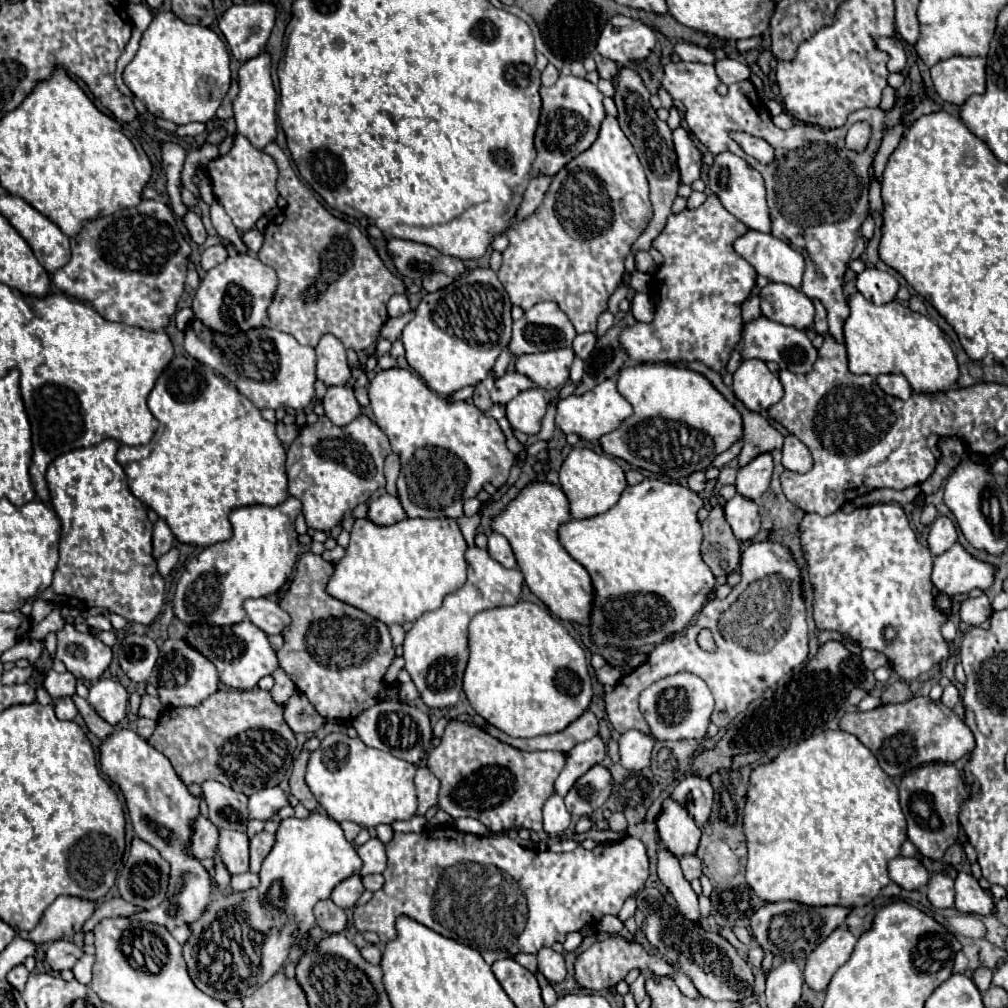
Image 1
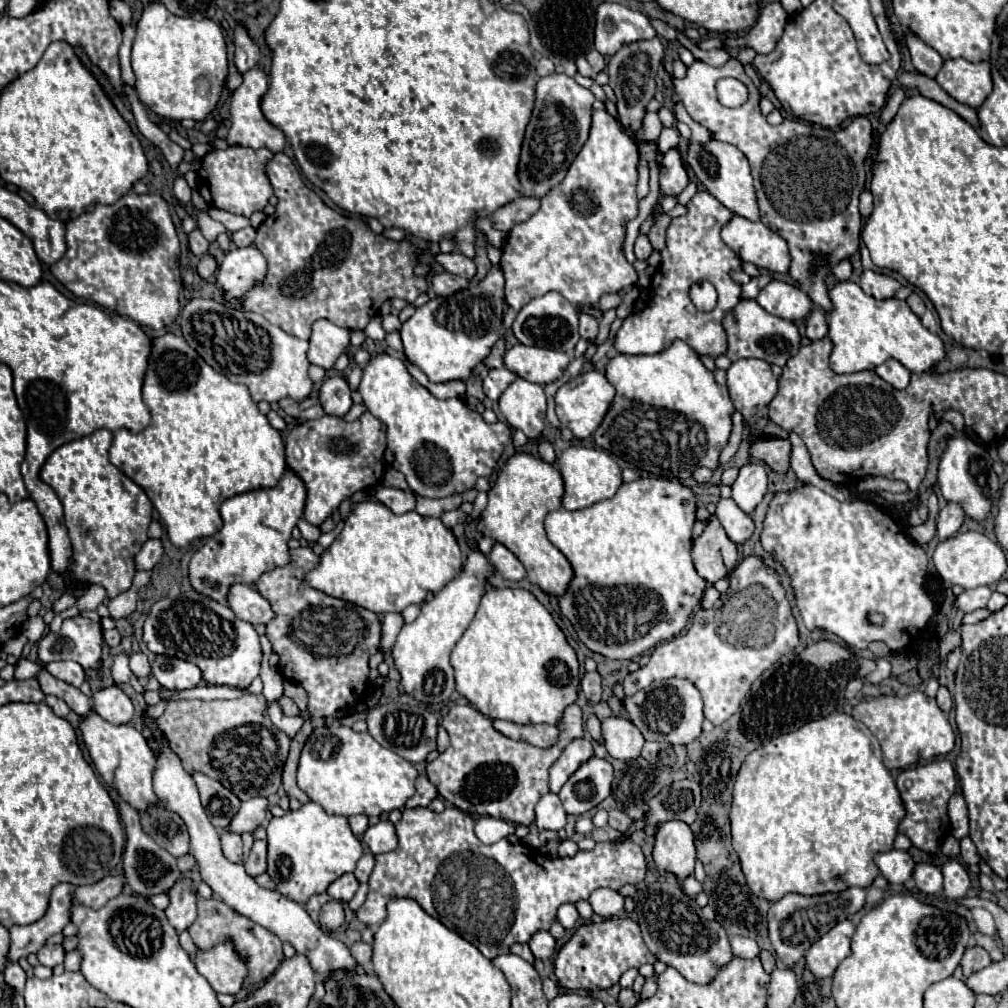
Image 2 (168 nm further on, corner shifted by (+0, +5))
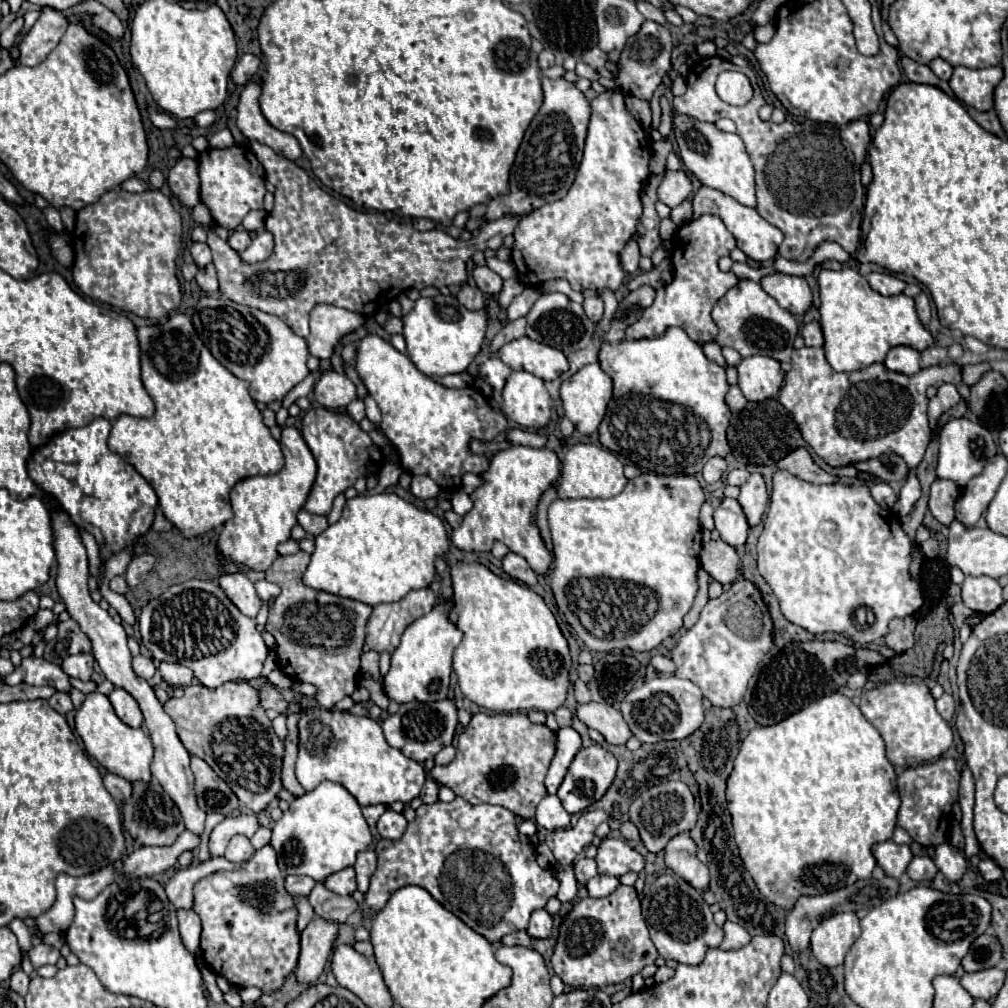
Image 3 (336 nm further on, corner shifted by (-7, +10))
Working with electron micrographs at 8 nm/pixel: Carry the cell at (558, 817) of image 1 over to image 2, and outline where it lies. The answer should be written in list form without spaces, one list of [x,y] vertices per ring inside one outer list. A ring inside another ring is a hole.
[[[547,793],[539,799],[539,803],[535,805],[535,825],[543,831],[561,831],[565,827],[565,819],[567,813],[561,807],[561,801],[555,793]]]

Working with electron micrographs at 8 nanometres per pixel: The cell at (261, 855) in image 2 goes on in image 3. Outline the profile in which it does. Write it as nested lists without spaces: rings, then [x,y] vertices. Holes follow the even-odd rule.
[[[270,844],[234,872],[214,872],[194,886],[194,912],[202,920],[200,950],[206,966],[226,976],[234,986],[256,986],[274,992],[296,968],[300,934],[296,930],[298,910],[294,898],[284,890],[284,880]]]

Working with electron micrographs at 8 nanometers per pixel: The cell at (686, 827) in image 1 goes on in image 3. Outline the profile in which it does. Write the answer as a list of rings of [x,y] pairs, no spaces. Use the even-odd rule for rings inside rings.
[[[682,832],[670,840],[670,844],[664,848],[664,860],[666,866],[672,868],[678,876],[682,876],[688,884],[694,888],[708,888],[708,866],[702,864],[696,856],[698,846],[690,838],[688,832]]]

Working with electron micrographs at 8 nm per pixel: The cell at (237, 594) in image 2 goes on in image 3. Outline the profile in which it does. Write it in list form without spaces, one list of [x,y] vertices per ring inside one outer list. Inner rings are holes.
[[[240,572],[224,574],[218,580],[218,584],[242,614],[256,618],[256,614],[262,606],[262,598],[258,596],[254,584],[248,580],[246,574],[240,574]]]

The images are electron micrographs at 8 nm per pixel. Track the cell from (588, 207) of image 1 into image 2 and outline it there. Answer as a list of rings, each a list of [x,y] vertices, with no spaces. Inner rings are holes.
[[[601,109],[601,111],[593,111],[593,123],[591,123],[589,139],[585,141],[583,149],[577,153],[575,161],[571,163],[571,167],[569,167],[569,171],[567,171],[563,183],[557,185],[555,189],[551,189],[551,193],[541,199],[541,207],[539,207],[539,211],[537,211],[533,217],[529,217],[529,219],[523,221],[523,223],[517,223],[517,225],[509,231],[507,243],[505,243],[505,247],[503,247],[503,257],[501,257],[501,269],[503,269],[503,275],[505,275],[505,301],[507,301],[509,307],[513,307],[513,309],[519,311],[519,309],[521,309],[523,305],[527,305],[531,299],[541,297],[541,295],[545,295],[547,291],[557,291],[557,293],[561,293],[561,295],[563,295],[567,301],[571,301],[577,309],[579,309],[581,305],[591,307],[593,303],[599,301],[601,295],[605,295],[605,293],[619,293],[619,291],[623,291],[623,289],[627,289],[627,287],[631,287],[631,285],[637,283],[637,271],[633,269],[633,265],[631,265],[631,263],[625,259],[625,255],[623,255],[625,225],[627,225],[631,219],[637,217],[637,197],[635,197],[635,187],[637,187],[637,177],[639,177],[639,175],[637,175],[637,163],[639,163],[639,151],[637,151],[635,141],[619,127],[619,123],[617,123],[607,111],[603,111],[603,109]]]

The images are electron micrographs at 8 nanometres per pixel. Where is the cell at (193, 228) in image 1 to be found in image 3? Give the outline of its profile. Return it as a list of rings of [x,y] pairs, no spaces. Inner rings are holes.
[[[194,242],[192,248],[190,248],[190,252],[192,252],[192,258],[198,264],[198,268],[204,268],[206,264],[212,262],[212,252],[210,252],[210,248],[208,248],[206,242]]]

